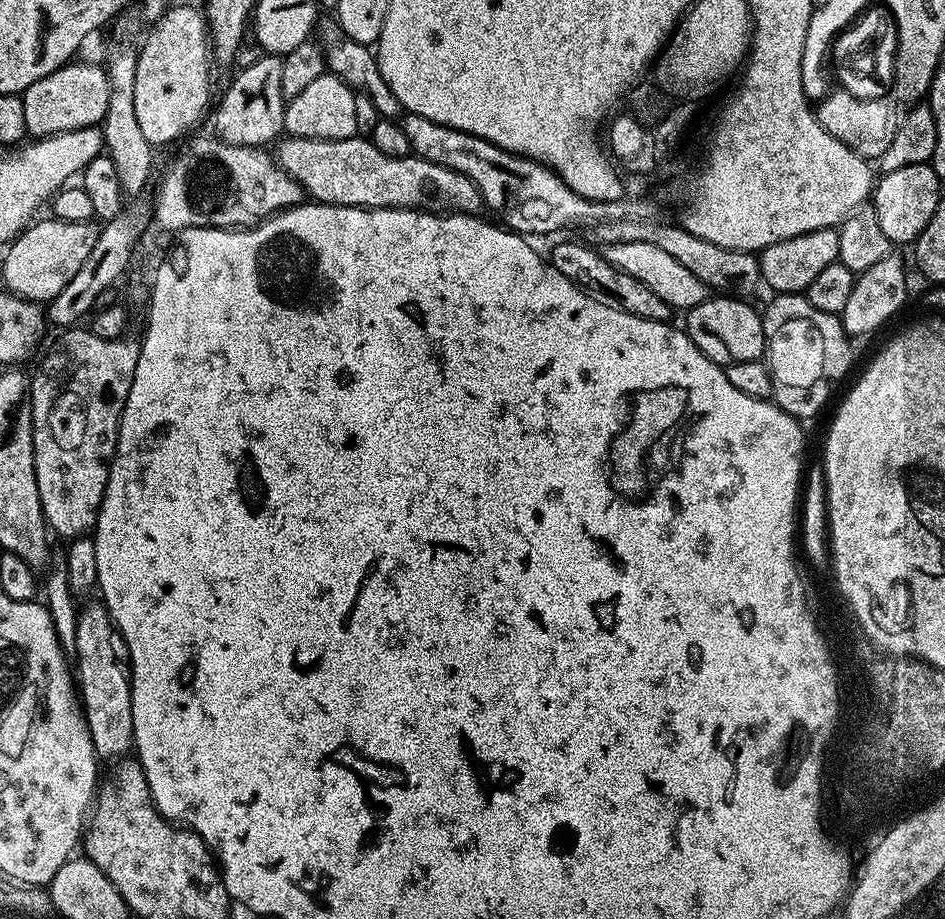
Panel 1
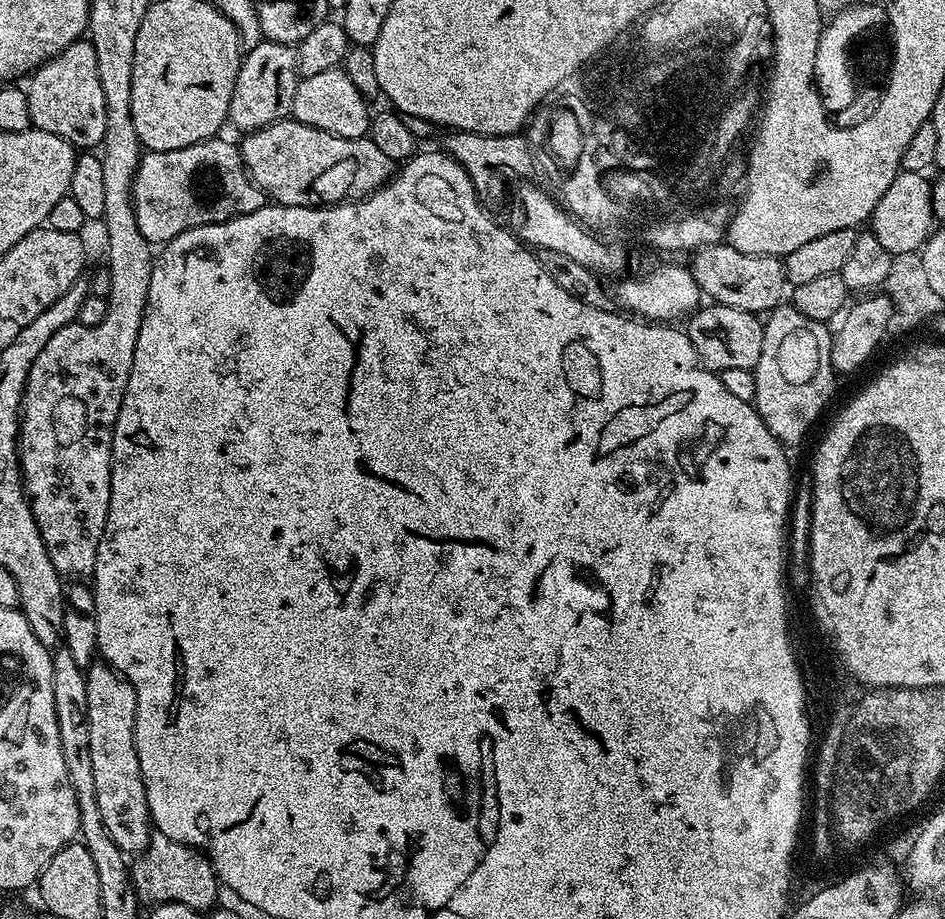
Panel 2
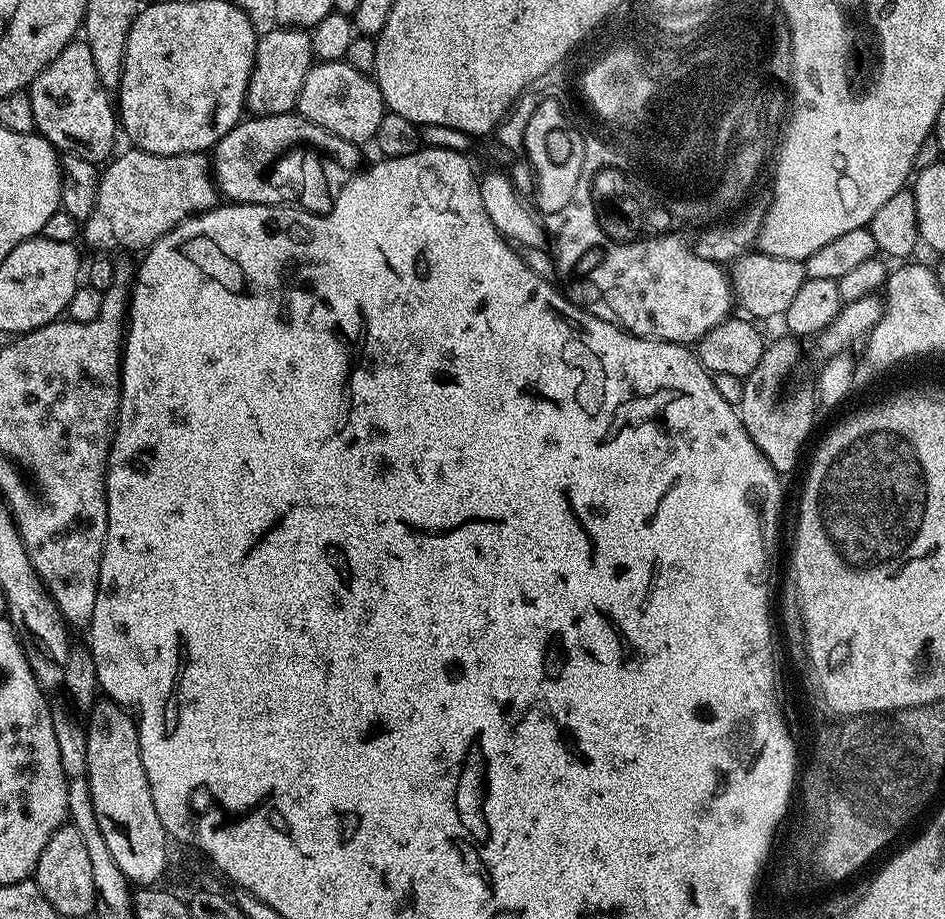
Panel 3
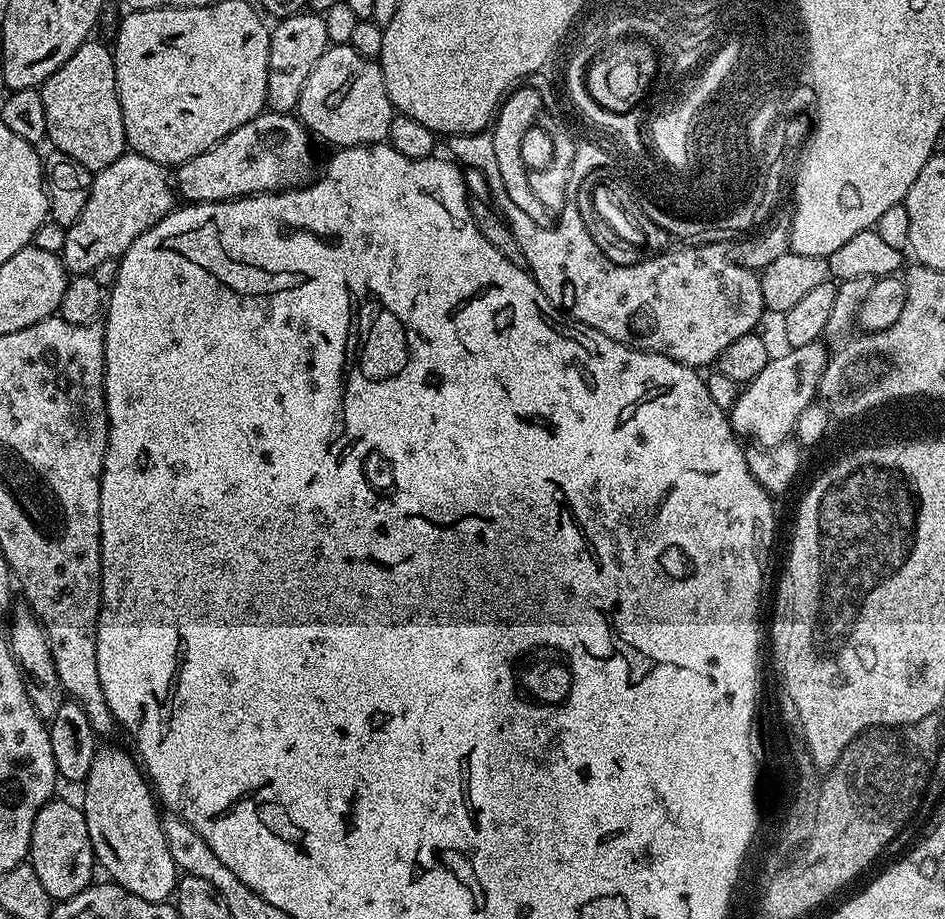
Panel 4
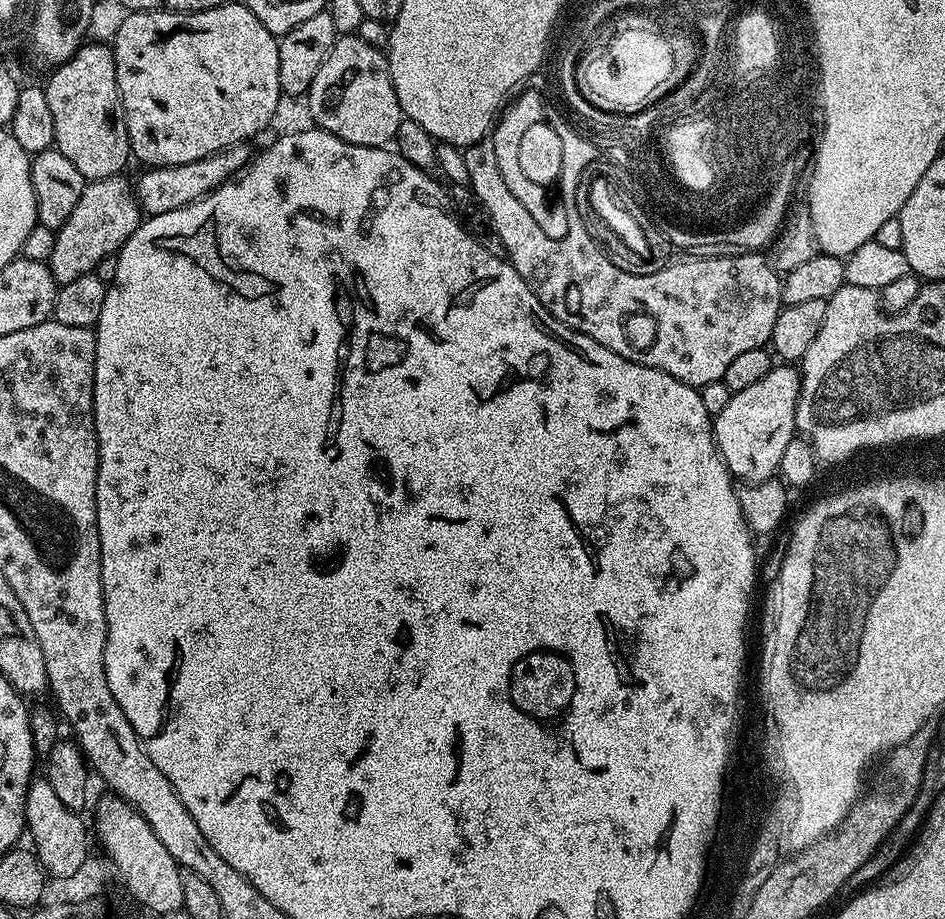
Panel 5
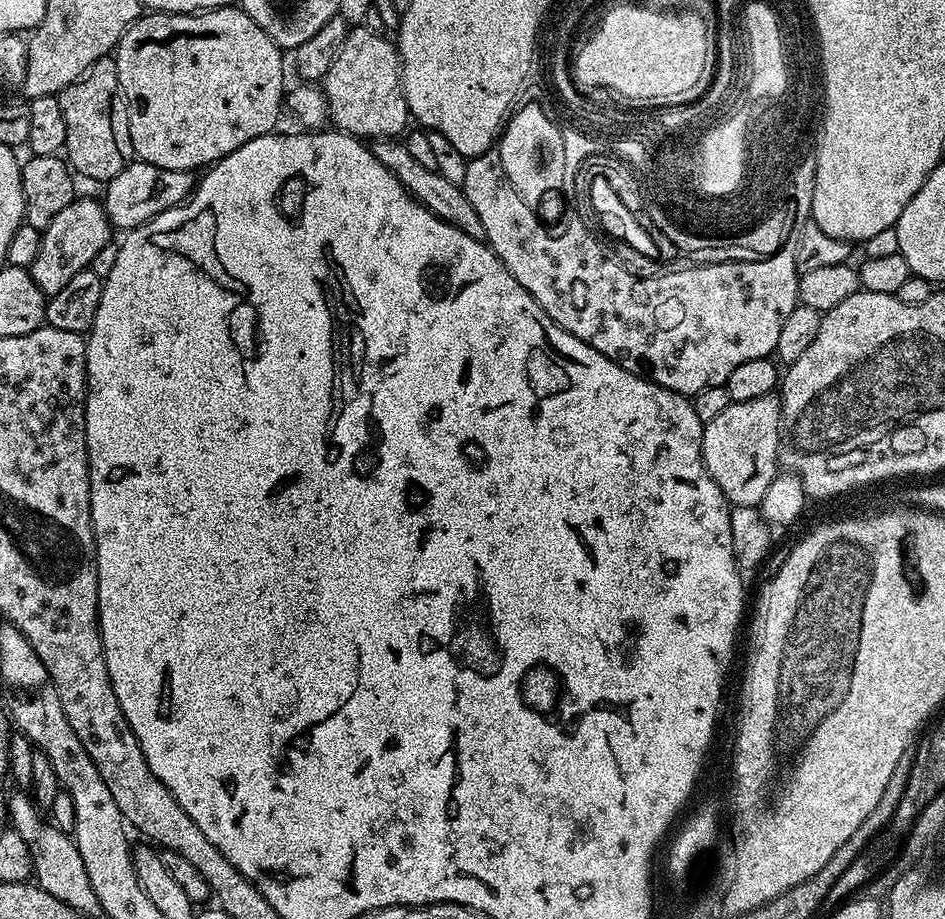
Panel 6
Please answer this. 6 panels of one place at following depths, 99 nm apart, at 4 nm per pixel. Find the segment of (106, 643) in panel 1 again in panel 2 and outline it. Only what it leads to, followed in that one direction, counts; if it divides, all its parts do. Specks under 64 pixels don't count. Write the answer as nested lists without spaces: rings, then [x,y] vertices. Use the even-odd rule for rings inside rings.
[[[94,662],[84,673],[86,682],[86,718],[90,726],[90,763],[94,765],[94,794],[98,794],[98,810],[110,838],[125,854],[139,854],[148,846],[154,835],[152,817],[148,815],[148,803],[144,789],[142,770],[136,749],[136,691],[130,681],[115,672],[109,664]]]

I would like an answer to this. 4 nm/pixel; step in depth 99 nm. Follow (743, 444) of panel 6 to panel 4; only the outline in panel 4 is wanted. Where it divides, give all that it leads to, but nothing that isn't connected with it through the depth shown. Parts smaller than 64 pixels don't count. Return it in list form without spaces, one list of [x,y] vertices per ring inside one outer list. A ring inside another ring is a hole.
[[[817,342],[788,348],[781,356],[773,355],[762,374],[743,385],[738,402],[730,413],[732,430],[737,437],[752,440],[748,442],[761,448],[773,448],[795,433],[798,414],[817,399],[820,379],[826,370],[830,352],[822,345]]]

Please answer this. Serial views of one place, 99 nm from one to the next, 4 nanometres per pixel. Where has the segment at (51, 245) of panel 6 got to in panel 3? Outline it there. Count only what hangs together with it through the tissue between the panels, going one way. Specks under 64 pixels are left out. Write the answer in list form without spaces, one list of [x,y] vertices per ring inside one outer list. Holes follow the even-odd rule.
[[[135,146],[129,149],[129,152],[122,153],[120,157],[117,155],[107,165],[108,169],[106,167],[103,169],[94,214],[82,228],[82,236],[88,239],[89,246],[101,248],[99,251],[104,254],[114,253],[112,251],[115,248],[147,250],[154,241],[165,236],[168,231],[176,228],[189,216],[208,212],[218,204],[218,190],[210,173],[209,157],[205,153],[191,152],[190,154],[159,156],[143,152]]]

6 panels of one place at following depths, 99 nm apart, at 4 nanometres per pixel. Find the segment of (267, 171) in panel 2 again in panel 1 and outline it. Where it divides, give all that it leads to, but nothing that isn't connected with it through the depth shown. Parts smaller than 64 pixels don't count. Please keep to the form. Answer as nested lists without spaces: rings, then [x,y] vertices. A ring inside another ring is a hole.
[[[359,135],[349,140],[288,136],[281,139],[275,148],[276,163],[290,174],[290,178],[294,178],[294,182],[298,182],[298,186],[302,186],[305,197],[318,204],[337,204],[340,208],[433,208],[451,210],[456,214],[476,214],[485,207],[476,184],[466,175],[426,162],[415,154],[406,158],[390,158],[382,154],[371,139]]]

